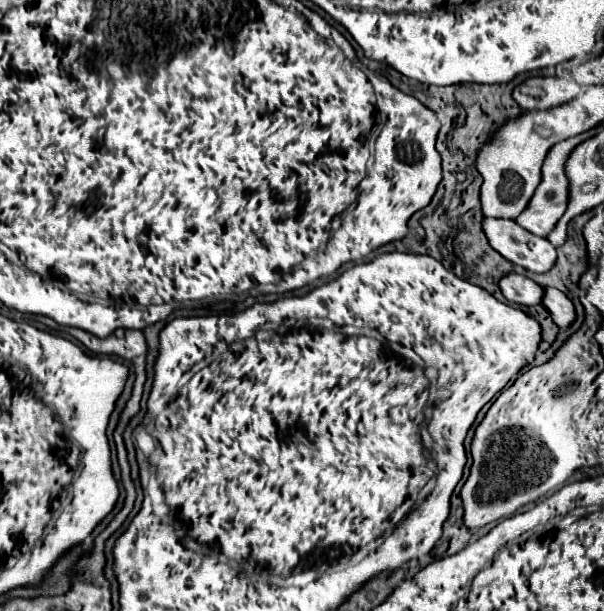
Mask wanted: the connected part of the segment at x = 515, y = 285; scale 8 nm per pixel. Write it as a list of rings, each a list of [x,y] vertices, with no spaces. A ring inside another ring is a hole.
[[[508,274],[500,280],[500,290],[508,302],[522,306],[536,306],[542,302],[544,288],[522,274]]]

